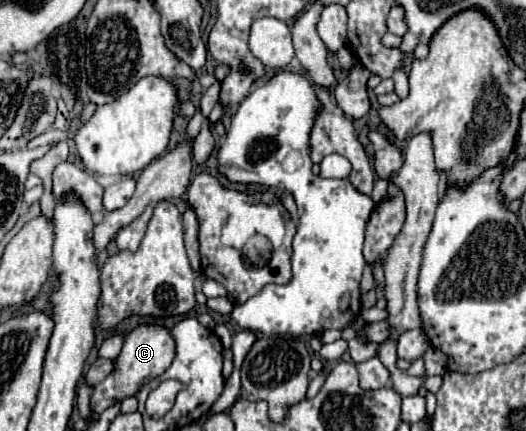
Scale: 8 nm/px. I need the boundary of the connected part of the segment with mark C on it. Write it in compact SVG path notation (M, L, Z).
M140 324L140 326L136 326L124 340L122 352L116 358L114 372L94 388L92 410L102 414L112 402L124 400L126 396L136 394L136 390L144 382L152 380L154 376L160 376L172 364L174 356L176 356L176 342L172 338L172 332L166 326L158 326L158 324Z

